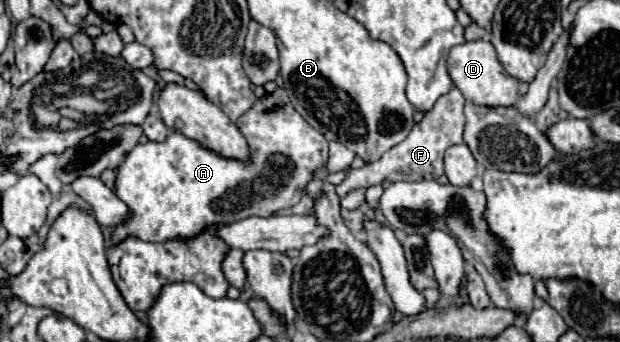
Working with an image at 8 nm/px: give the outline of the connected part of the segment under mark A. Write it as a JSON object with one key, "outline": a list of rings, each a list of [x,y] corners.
{"outline":[[[276,88],[272,94],[260,98],[248,112],[244,112],[236,120],[236,126],[248,142],[250,148],[248,162],[224,158],[218,152],[200,146],[196,140],[186,138],[180,132],[170,132],[164,142],[138,144],[118,168],[116,194],[130,206],[132,214],[124,224],[116,226],[112,234],[112,244],[120,242],[130,234],[146,242],[192,238],[198,236],[210,224],[230,224],[250,216],[272,216],[284,208],[292,208],[294,204],[298,204],[302,198],[302,190],[312,180],[314,172],[326,164],[328,158],[326,138],[294,110],[284,88]]]}

